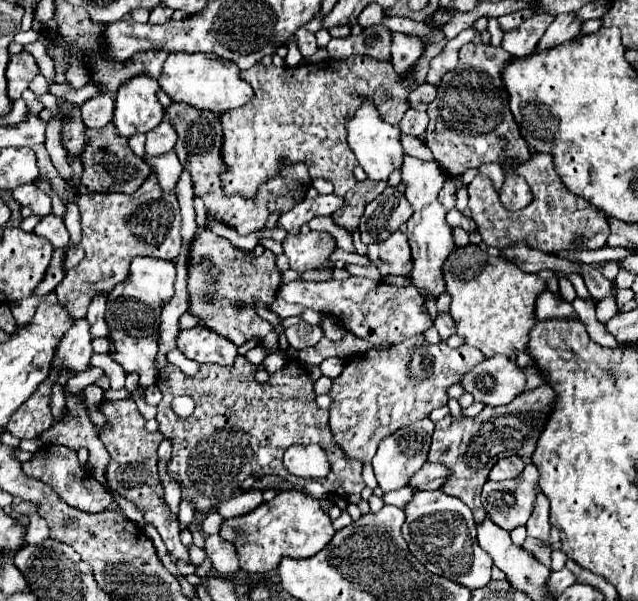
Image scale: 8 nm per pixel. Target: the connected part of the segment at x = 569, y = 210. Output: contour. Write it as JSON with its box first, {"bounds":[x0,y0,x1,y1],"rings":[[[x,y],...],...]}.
{"bounds":[467,153,611,253],"rings":[[[533,153],[529,161],[517,163],[513,167],[519,177],[529,181],[533,191],[533,201],[529,207],[521,211],[509,211],[499,201],[499,191],[493,187],[493,181],[485,175],[477,175],[467,191],[469,191],[469,209],[473,213],[473,221],[483,237],[483,241],[491,247],[507,249],[515,243],[527,243],[531,249],[539,249],[545,253],[557,253],[561,249],[601,249],[607,243],[611,233],[609,221],[601,209],[591,205],[587,199],[573,195],[557,175],[553,167],[553,155]]]}

